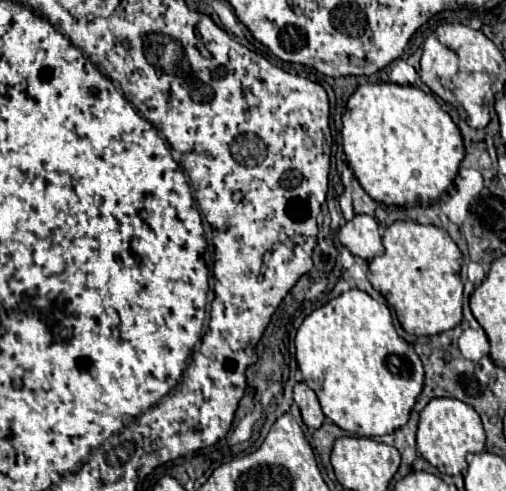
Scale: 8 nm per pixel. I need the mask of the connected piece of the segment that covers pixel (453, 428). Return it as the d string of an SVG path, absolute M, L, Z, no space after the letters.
M432 399L420 413L416 449L442 475L460 475L466 471L466 453L482 453L486 435L474 407L458 399Z

